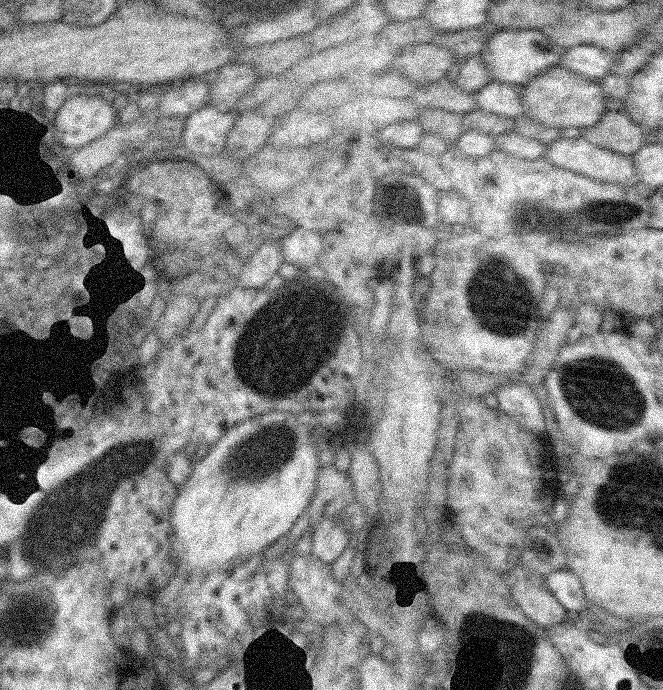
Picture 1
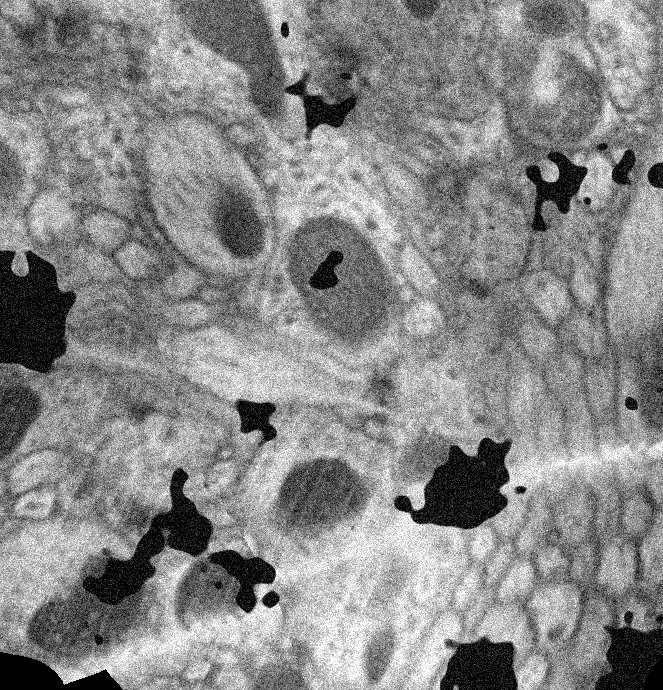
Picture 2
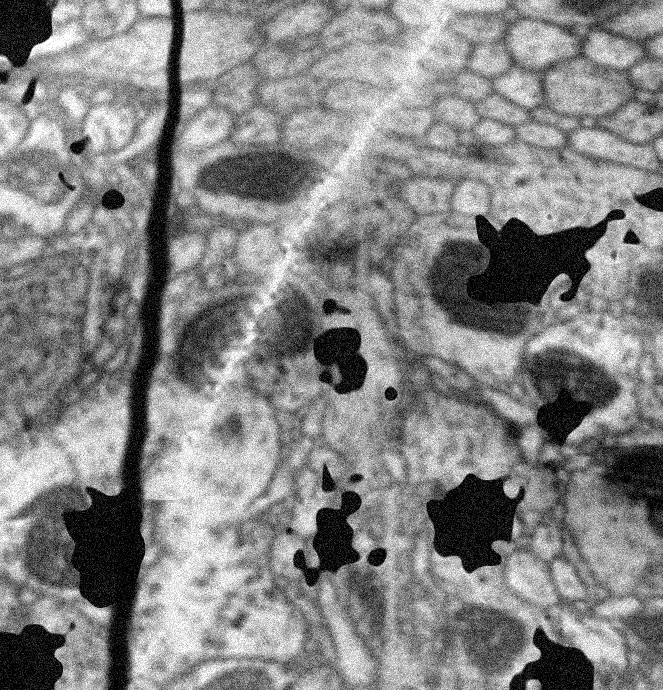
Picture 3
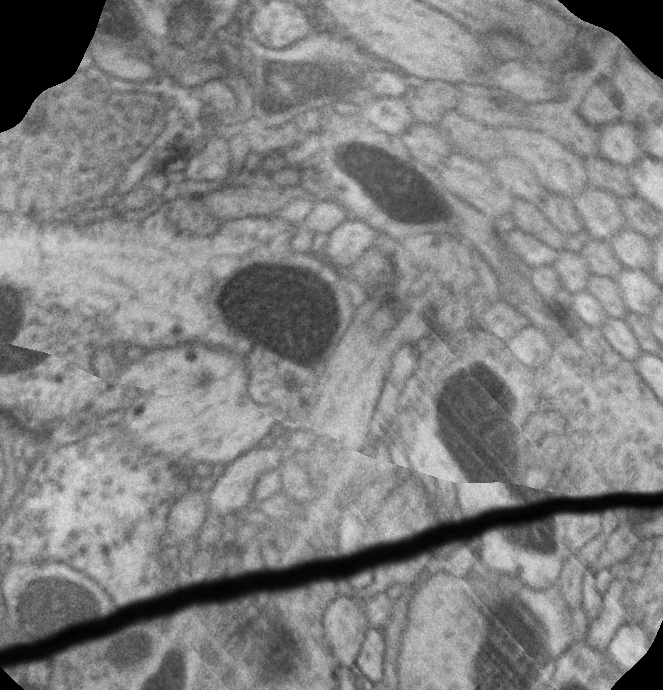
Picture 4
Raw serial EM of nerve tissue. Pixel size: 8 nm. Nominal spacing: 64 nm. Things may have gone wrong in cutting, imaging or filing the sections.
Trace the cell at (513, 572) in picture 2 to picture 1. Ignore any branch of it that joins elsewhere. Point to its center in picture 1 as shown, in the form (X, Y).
(503, 100)

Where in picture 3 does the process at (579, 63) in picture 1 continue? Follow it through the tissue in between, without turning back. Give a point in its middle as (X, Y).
(606, 49)

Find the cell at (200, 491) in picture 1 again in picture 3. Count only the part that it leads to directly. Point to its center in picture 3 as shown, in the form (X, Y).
(220, 461)

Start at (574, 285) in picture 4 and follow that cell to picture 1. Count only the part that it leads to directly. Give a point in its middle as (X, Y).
(450, 125)

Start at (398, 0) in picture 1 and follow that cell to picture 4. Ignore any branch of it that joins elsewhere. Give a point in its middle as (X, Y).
(624, 145)

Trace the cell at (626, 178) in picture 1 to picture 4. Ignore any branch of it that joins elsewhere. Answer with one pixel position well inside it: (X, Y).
(660, 376)

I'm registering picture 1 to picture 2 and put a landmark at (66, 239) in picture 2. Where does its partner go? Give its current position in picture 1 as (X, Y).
(306, 633)

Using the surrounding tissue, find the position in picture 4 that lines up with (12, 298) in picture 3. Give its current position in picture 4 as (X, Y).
(95, 103)

